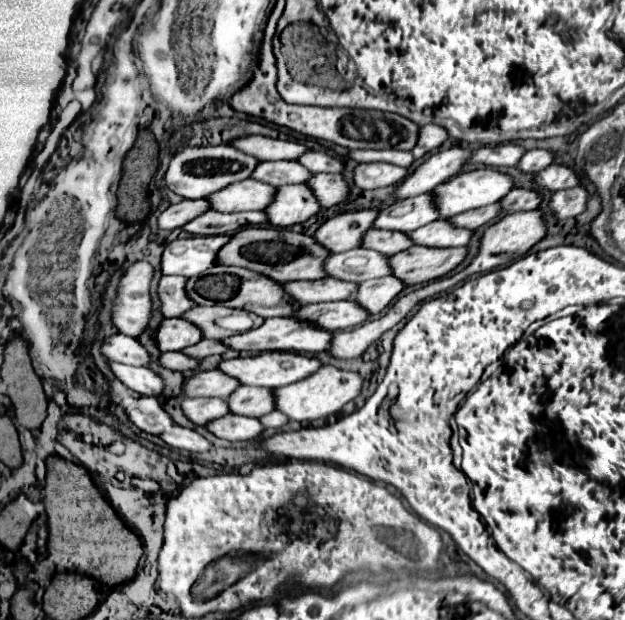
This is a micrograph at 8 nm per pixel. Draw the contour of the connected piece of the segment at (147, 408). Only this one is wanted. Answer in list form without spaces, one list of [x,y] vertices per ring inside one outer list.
[[[142,396],[140,400],[132,400],[126,406],[126,414],[136,428],[150,432],[150,434],[162,434],[164,430],[176,424],[156,398]]]

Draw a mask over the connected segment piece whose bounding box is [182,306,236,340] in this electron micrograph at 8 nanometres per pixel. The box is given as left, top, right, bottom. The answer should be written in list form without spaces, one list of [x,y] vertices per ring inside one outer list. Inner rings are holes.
[[[196,306],[194,310],[190,310],[190,314],[184,314],[182,318],[192,320],[196,326],[202,326],[204,338],[224,340],[224,338],[234,336],[236,332],[226,330],[226,328],[220,328],[216,324],[216,320],[222,318],[222,316],[230,316],[230,314],[234,314],[234,310],[232,308],[224,308],[224,306]]]

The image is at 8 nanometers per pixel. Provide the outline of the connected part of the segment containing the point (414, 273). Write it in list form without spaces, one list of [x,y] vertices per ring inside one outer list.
[[[412,246],[410,250],[390,256],[394,276],[406,284],[422,284],[450,274],[466,258],[468,248],[428,248]]]

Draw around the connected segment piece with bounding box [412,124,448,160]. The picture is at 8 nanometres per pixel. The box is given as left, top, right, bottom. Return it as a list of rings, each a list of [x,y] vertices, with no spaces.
[[[428,124],[428,126],[422,126],[422,134],[418,138],[418,146],[412,150],[414,158],[424,158],[428,152],[440,148],[444,142],[448,140],[448,132],[446,128],[442,126],[436,126],[436,124]]]

